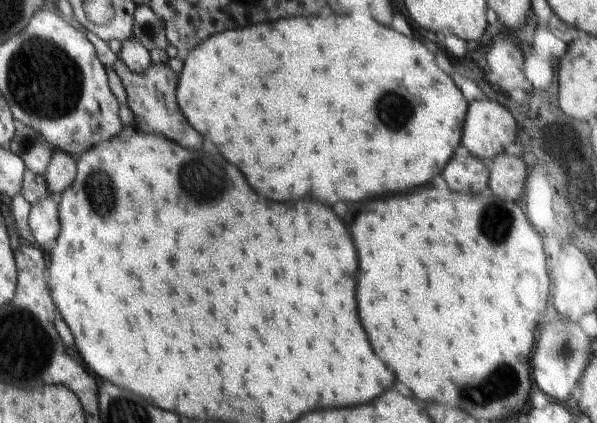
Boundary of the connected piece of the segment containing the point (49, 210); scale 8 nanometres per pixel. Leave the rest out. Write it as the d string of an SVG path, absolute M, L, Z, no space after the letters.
M52 196L33 204L29 213L29 228L36 245L49 252L56 244L60 232L58 204Z

